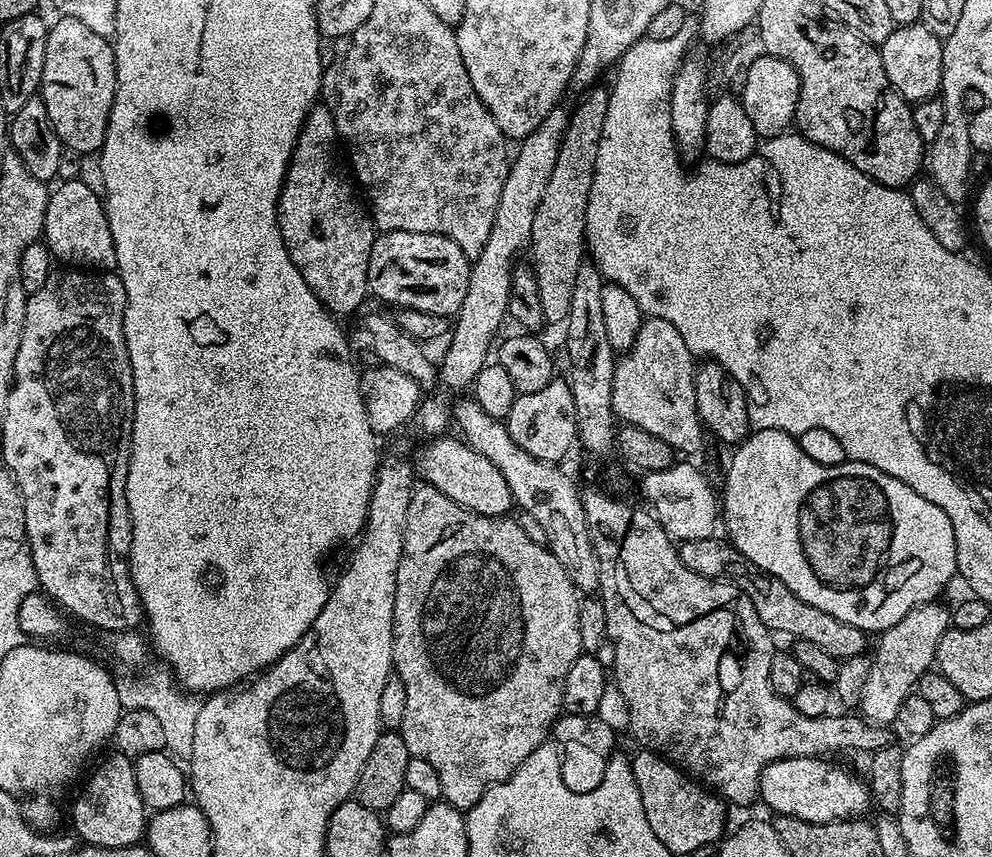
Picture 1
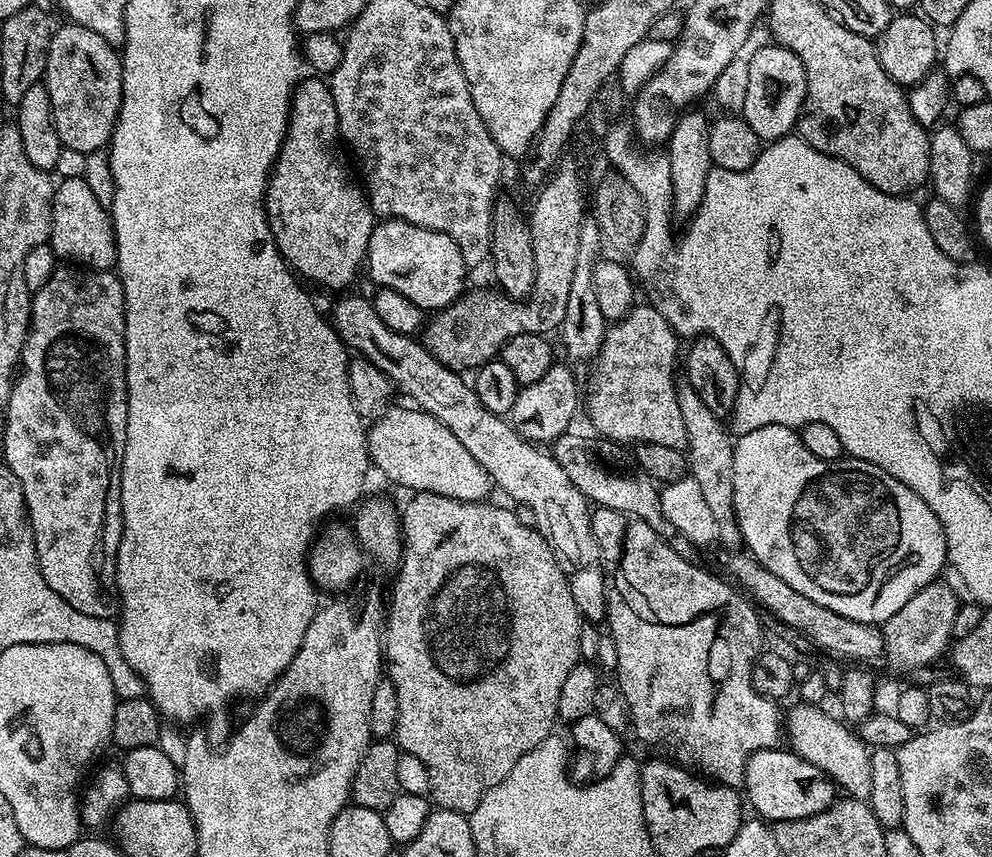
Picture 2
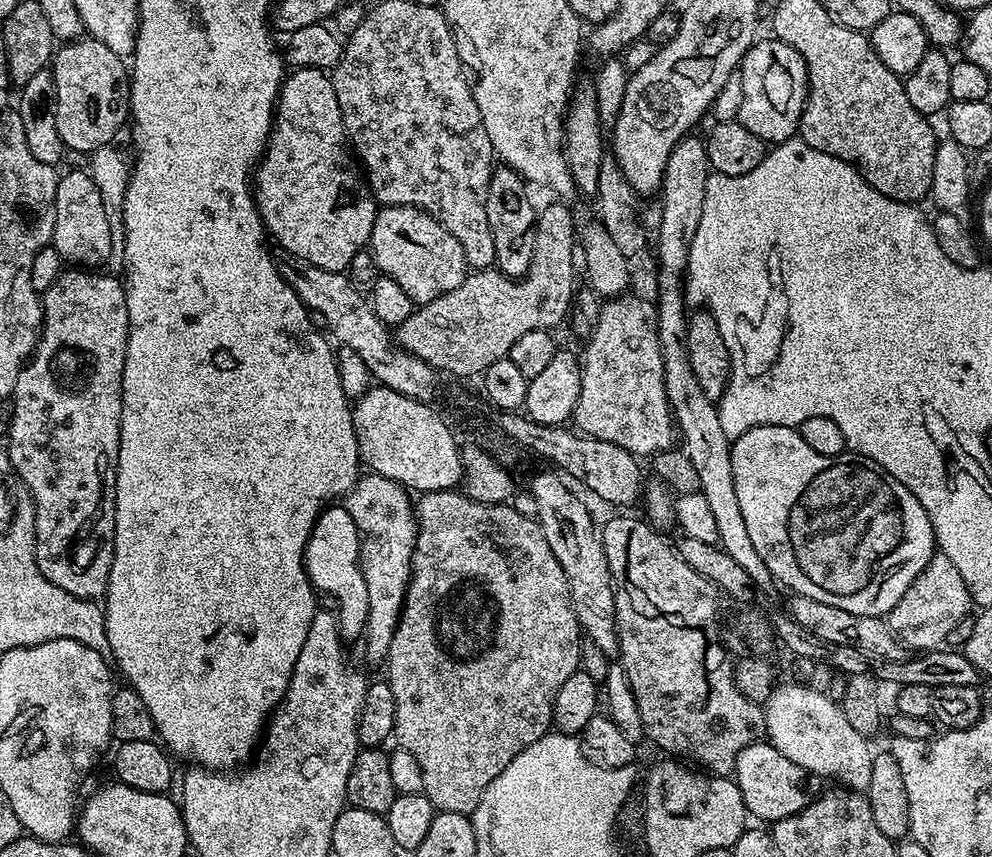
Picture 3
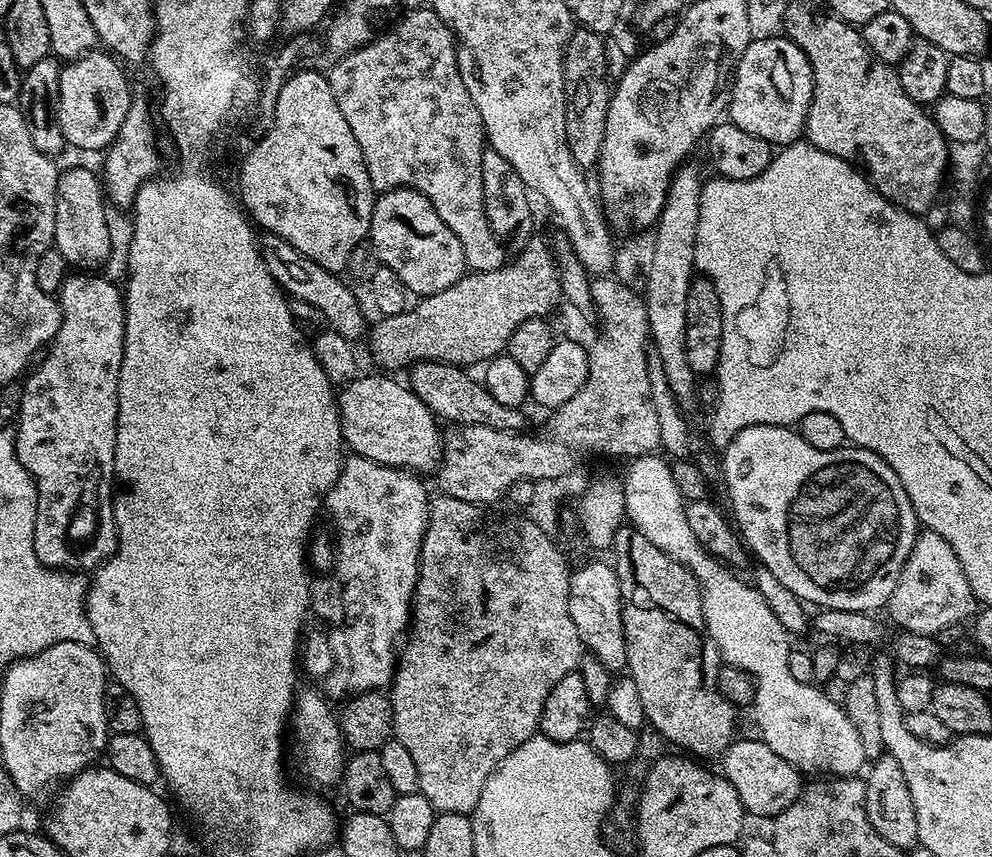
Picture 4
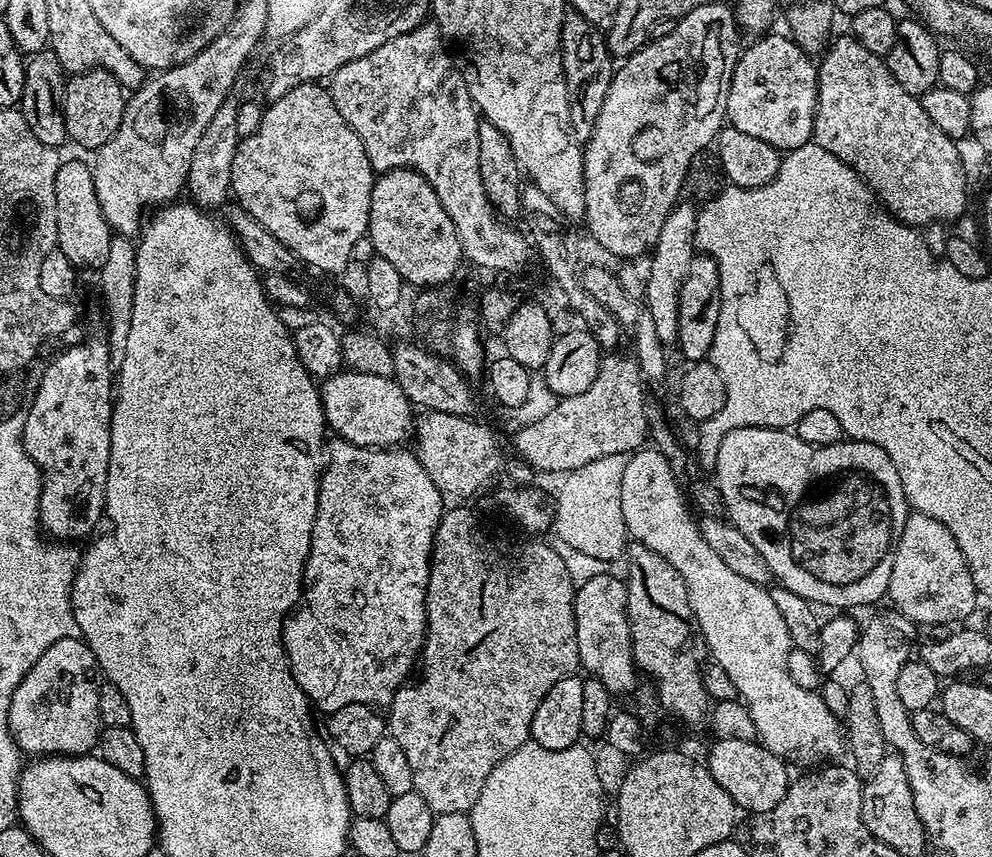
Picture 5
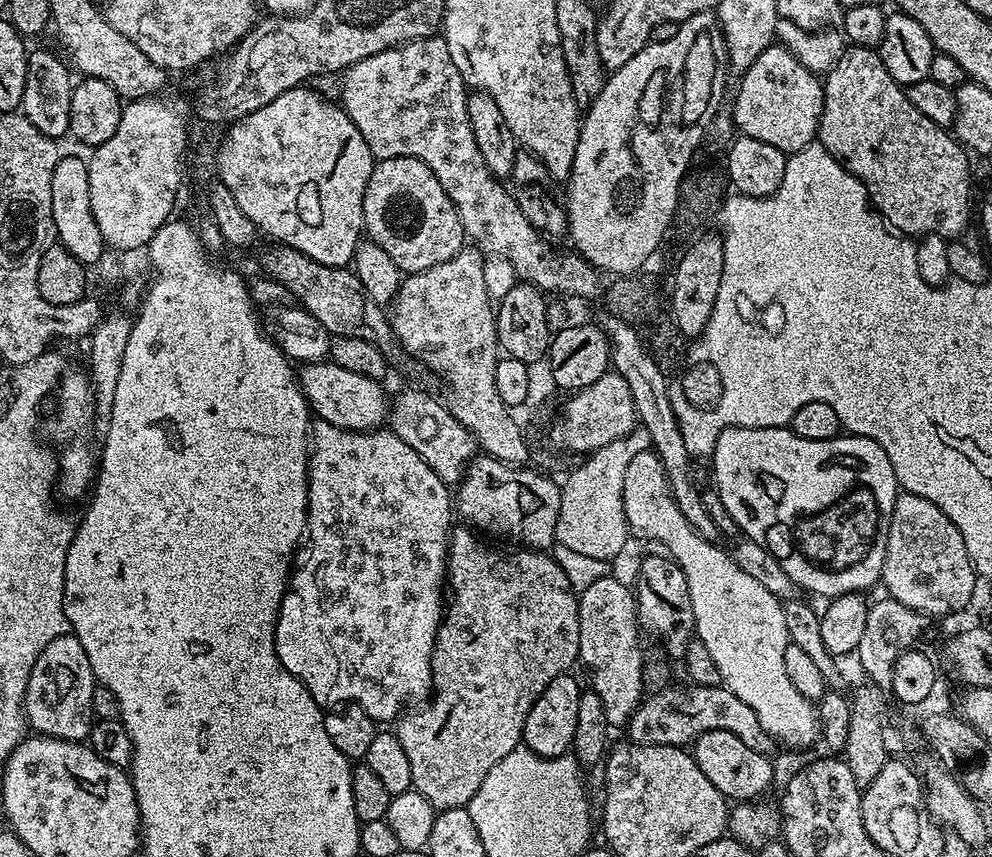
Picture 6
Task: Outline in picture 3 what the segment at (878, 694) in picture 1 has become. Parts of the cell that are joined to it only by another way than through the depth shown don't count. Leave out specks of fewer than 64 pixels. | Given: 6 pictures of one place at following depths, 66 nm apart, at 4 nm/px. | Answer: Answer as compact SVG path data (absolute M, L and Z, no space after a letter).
M936 554L922 574L910 582L910 588L906 594L902 594L902 598L898 598L898 606L888 612L886 619L897 640L909 649L939 649L947 641L950 630L954 630L954 626L958 626L958 622L969 615L972 607L972 596L966 590L966 582L962 582L962 574L958 574L954 562Z

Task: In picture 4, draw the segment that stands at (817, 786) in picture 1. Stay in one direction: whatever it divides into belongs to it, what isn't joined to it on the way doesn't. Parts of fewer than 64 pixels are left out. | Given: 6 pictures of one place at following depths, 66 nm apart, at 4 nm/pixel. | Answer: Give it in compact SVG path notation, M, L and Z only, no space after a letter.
M760 738L740 739L733 739L731 746L724 751L722 775L728 779L730 786L734 786L734 790L738 790L738 798L749 817L774 818L800 797L801 773L786 759L774 754L770 746L764 744Z

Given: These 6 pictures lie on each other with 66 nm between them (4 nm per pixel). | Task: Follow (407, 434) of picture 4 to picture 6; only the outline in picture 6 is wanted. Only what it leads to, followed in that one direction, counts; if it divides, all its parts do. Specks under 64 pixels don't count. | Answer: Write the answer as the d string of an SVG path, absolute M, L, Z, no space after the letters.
M331 362L303 365L298 372L298 383L302 394L308 400L309 409L319 419L351 432L370 432L379 429L390 411L390 400L387 395L384 397L385 385L381 381L362 378L362 374L350 374L350 370L342 370L342 366Z

